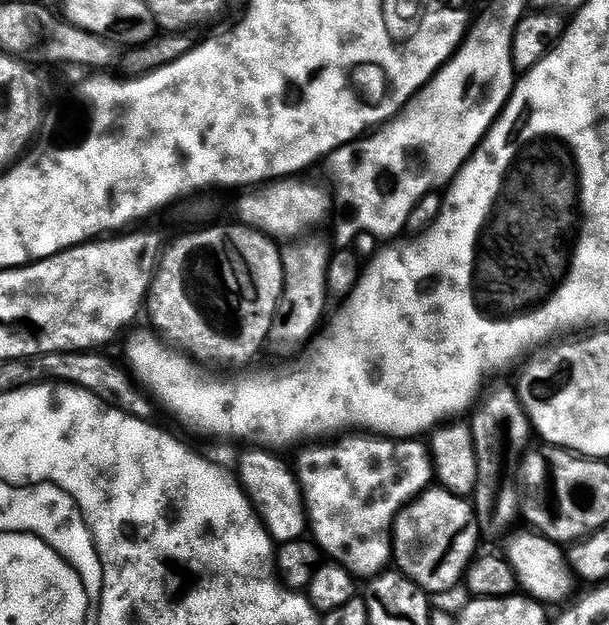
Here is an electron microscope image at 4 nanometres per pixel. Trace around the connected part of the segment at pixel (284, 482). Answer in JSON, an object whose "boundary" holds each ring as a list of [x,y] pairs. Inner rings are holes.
{"boundary":[[[261,450],[265,452],[245,452],[241,456],[241,476],[239,475],[239,483],[242,488],[245,489],[245,494],[249,498],[249,503],[253,505],[256,513],[261,518],[261,523],[264,524],[265,529],[269,531],[269,536],[274,542],[278,545],[286,544],[287,542],[295,542],[296,540],[302,539],[306,535],[307,532],[307,513],[305,511],[305,497],[302,493],[300,483],[295,475],[294,469],[292,467],[289,468],[284,464],[283,461],[280,460],[277,456],[272,456],[272,451],[269,450]]]}

